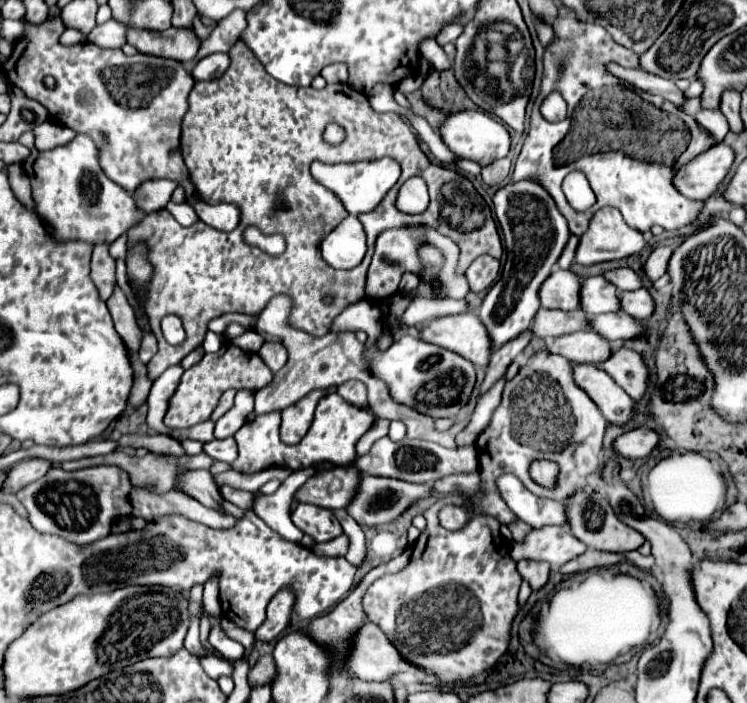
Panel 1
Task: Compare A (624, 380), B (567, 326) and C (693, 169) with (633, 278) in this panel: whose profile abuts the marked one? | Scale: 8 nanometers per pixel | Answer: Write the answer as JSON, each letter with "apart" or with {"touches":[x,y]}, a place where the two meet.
{"A":"apart","B":"apart","C":"apart"}

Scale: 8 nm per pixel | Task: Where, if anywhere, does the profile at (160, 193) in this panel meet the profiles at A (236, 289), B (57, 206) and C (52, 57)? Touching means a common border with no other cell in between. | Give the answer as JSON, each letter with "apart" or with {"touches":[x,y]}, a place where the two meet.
{"A":{"touches":[155,210]},"B":{"touches":[135,204]},"C":{"touches":[155,178]}}

